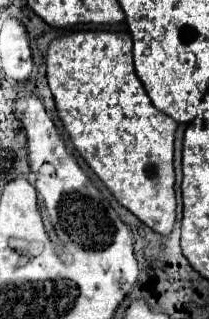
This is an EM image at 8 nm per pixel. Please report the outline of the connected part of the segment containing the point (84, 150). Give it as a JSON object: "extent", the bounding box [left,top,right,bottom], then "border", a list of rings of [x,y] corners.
{"extent":[47,31,177,235],"border":[[[77,31],[57,37],[47,51],[47,81],[55,97],[59,119],[63,121],[75,149],[105,183],[113,197],[135,217],[161,235],[169,235],[175,225],[175,171],[173,139],[177,123],[151,105],[133,67],[133,39],[129,33]]]}

